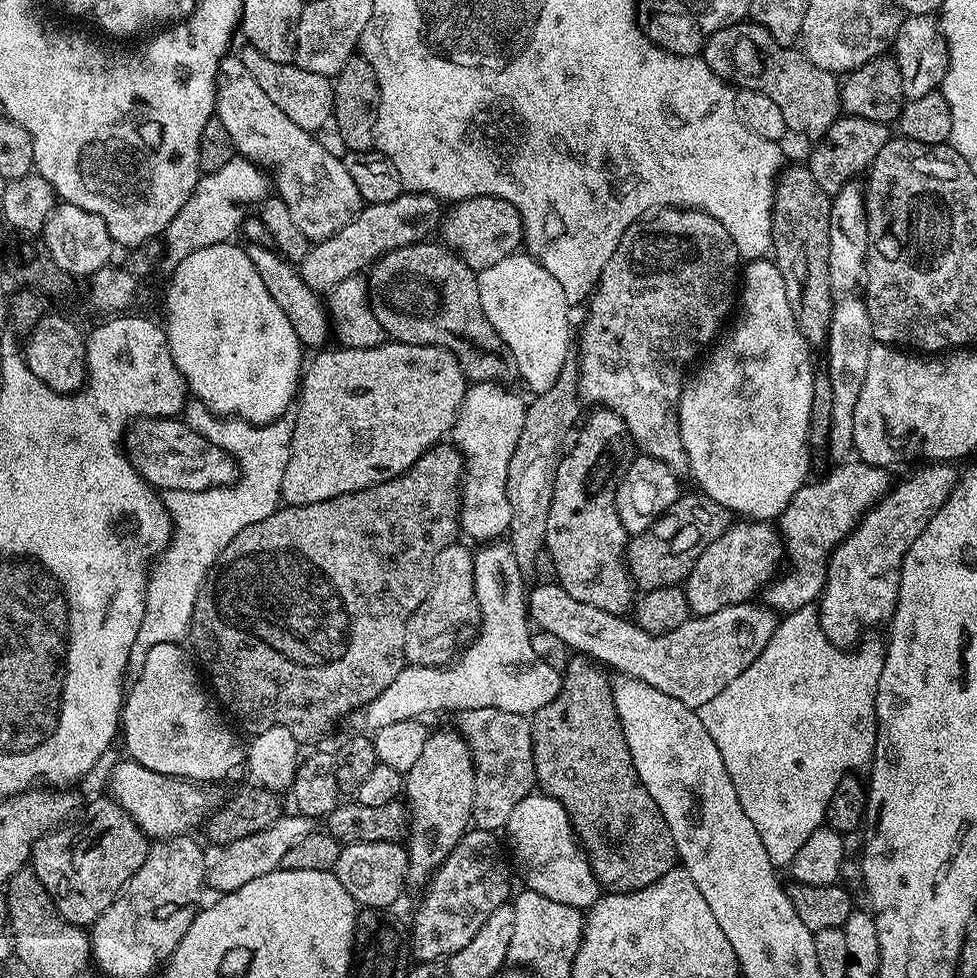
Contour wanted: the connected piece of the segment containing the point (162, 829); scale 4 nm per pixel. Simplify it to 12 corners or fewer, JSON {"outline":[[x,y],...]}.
{"outline":[[124,758],[111,799],[153,841],[187,836],[220,804],[216,782]]}

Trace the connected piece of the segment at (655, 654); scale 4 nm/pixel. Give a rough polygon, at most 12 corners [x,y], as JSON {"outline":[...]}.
{"outline":[[537,583],[531,623],[697,710],[778,623],[754,602],[656,636]]}

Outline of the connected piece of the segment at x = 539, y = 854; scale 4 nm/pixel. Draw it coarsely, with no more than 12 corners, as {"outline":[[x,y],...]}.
{"outline":[[541,792],[504,830],[524,888],[587,910],[602,895],[565,807]]}

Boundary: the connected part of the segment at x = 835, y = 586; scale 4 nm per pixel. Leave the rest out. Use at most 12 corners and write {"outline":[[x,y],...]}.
{"outline":[[928,462],[832,551],[820,625],[835,648],[887,625],[914,538],[956,489]]}

